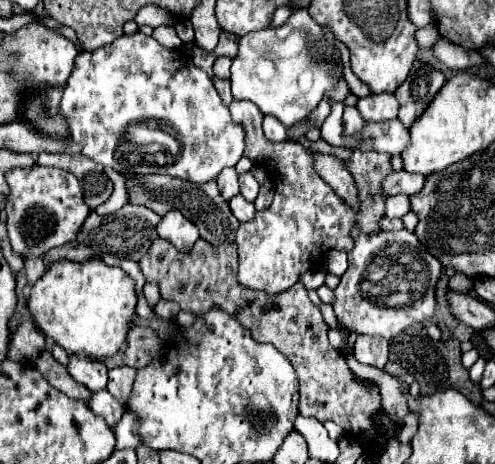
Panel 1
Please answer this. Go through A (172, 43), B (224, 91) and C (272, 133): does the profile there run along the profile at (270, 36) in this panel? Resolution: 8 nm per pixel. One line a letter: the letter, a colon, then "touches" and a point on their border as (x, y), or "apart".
A: apart
B: touches (230, 88)
C: touches (278, 119)

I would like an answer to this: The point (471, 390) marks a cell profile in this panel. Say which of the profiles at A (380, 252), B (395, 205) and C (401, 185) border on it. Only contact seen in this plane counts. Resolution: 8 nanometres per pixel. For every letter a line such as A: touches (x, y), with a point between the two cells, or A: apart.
A: touches (407, 328)
B: apart
C: apart

